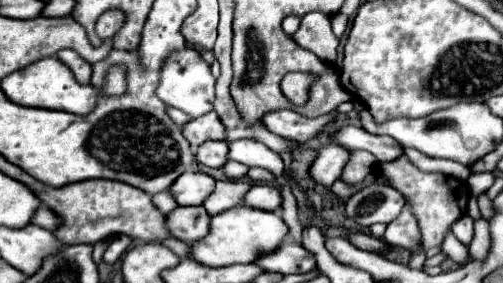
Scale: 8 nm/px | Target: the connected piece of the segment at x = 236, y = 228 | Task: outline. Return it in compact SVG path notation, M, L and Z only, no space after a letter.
M250 206L230 208L212 218L210 236L190 244L190 258L198 260L206 266L230 266L230 264L252 264L260 256L276 252L286 240L288 226L280 218L278 212L256 210Z

